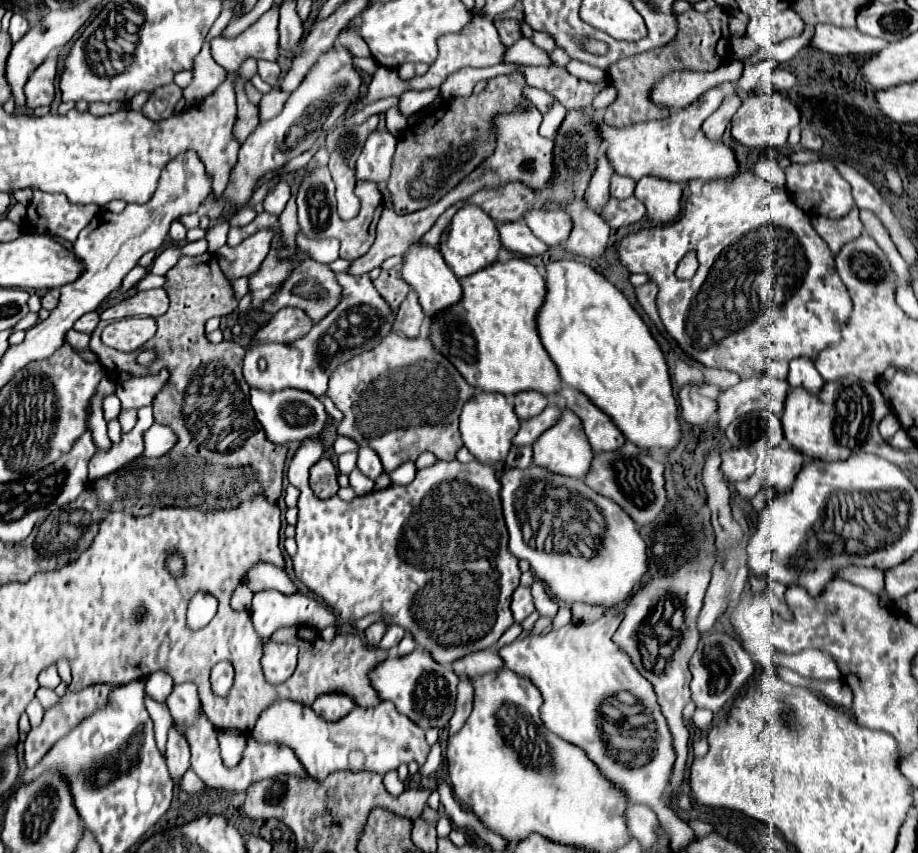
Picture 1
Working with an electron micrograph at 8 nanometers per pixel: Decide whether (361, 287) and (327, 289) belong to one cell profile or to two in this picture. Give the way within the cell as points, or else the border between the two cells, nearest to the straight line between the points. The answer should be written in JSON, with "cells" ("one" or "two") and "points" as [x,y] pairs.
{"cells":"two","points":[[314,323],[320,322],[321,318],[324,318],[333,310],[341,299],[342,288],[339,282],[337,282],[336,273]]}

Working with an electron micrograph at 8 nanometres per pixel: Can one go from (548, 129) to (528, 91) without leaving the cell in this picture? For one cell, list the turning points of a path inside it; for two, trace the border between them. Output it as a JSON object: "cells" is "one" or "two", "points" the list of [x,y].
{"cells":"two","points":[[542,115],[547,114],[547,112],[549,112],[551,108],[553,108],[556,99]]}

